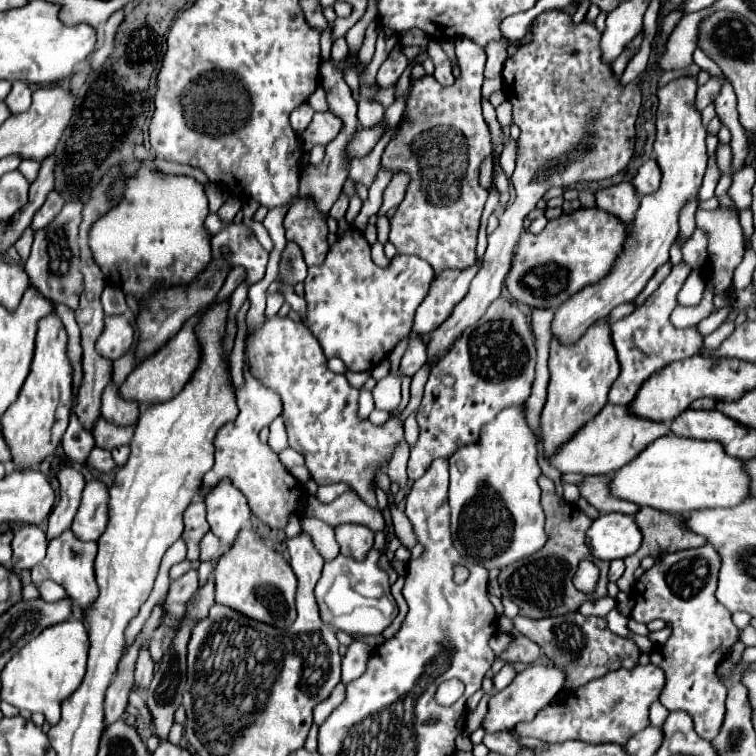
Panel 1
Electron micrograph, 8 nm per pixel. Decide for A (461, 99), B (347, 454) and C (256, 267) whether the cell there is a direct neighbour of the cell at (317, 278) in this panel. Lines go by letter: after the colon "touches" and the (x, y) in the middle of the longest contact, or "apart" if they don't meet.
A: touches (420, 258)
B: touches (315, 338)
C: apart

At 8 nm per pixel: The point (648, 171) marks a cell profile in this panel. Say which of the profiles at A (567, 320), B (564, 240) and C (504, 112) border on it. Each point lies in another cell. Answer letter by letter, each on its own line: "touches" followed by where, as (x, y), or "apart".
A: touches (660, 177)
B: apart
C: apart

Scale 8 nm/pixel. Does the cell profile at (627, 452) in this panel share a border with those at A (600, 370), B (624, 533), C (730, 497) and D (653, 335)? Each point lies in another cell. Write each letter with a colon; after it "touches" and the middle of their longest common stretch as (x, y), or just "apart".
A: touches (577, 430)
B: apart
C: touches (641, 452)
D: touches (618, 404)

